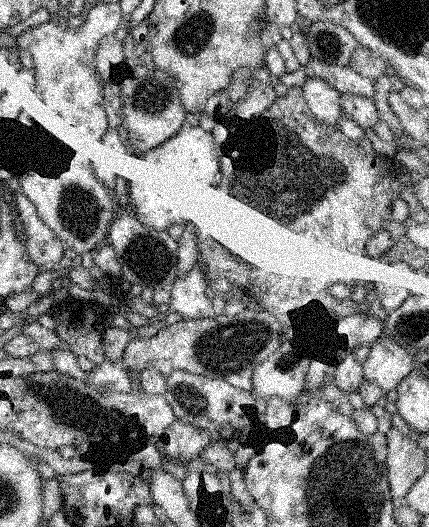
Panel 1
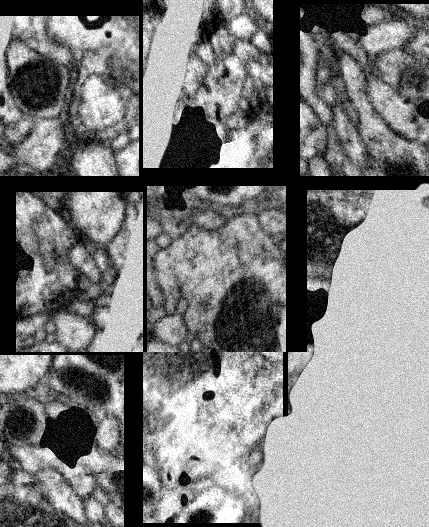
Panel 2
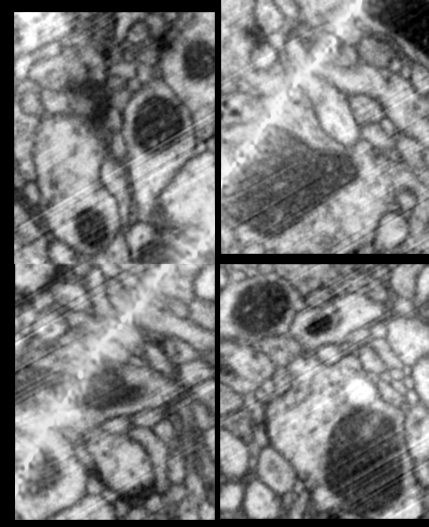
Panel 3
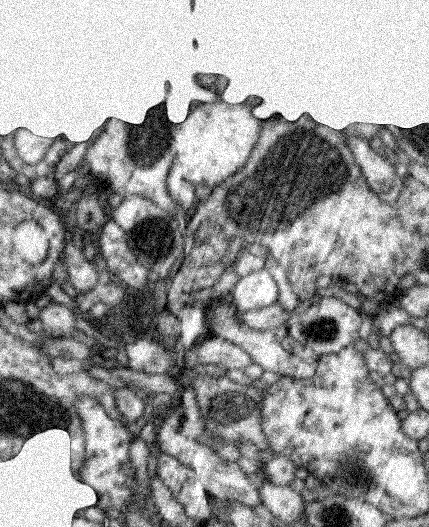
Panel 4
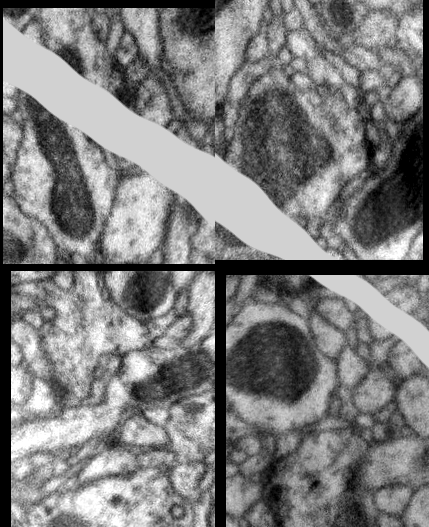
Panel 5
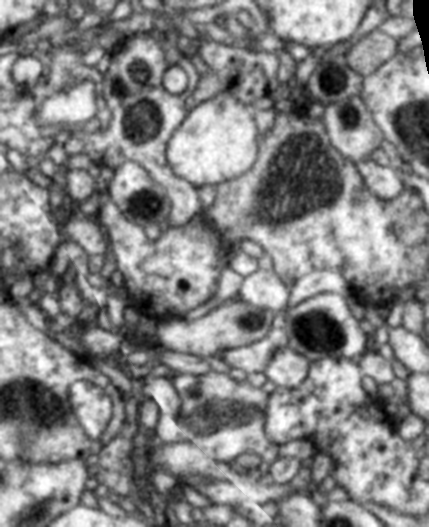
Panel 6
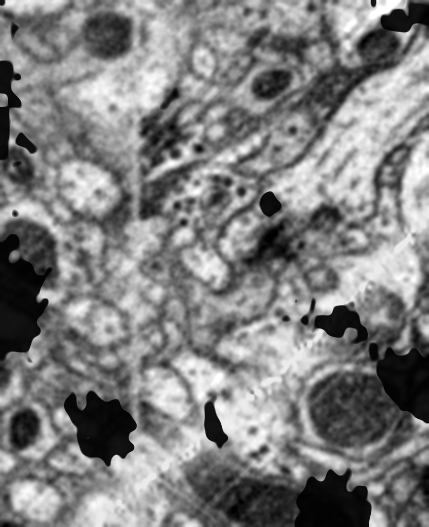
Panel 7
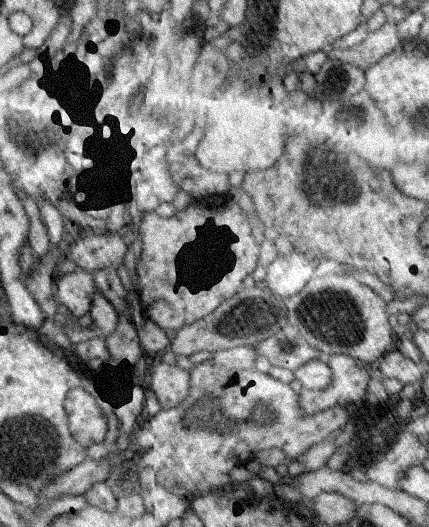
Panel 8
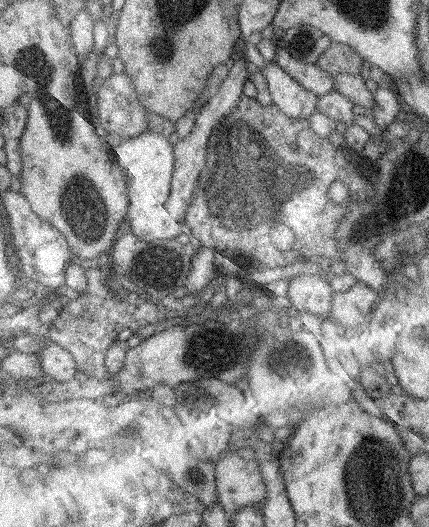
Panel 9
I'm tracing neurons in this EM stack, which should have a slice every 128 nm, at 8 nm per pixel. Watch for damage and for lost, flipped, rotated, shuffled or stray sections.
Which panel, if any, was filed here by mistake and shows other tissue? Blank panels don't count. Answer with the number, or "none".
7

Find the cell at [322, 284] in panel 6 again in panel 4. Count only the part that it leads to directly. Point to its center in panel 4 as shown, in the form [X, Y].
[284, 350]

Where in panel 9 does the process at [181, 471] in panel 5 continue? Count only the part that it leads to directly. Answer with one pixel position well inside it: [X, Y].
[203, 443]

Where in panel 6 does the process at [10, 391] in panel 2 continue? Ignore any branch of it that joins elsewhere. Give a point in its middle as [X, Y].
[320, 7]

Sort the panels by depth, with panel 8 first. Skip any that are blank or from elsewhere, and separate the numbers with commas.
8, 6, 4, 2, 3, 1, 9, 5

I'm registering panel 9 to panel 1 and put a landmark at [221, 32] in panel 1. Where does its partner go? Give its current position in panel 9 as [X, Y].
[194, 38]

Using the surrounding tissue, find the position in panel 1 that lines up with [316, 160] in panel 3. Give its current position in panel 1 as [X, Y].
[314, 162]

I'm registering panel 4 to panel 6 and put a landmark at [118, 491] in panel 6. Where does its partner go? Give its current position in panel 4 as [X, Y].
[111, 497]

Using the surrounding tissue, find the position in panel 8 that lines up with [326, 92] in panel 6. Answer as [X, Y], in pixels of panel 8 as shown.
[326, 85]

